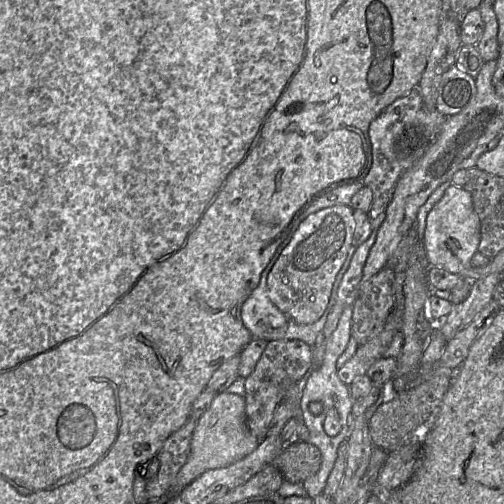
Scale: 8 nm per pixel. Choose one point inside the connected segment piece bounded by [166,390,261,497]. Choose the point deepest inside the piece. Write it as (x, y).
(221, 436)

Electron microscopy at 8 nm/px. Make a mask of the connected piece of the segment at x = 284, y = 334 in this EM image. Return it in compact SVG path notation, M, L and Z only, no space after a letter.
M288 235L287 239L281 244L276 250L276 255L272 257L269 264L262 272L260 282L258 286L252 291L248 299L243 303L241 308L241 318L242 322L248 331L252 335L252 339L264 339L266 341L271 340L301 340L304 341L309 346L313 346L316 342L317 336L319 333L323 332L325 327L325 323L327 322L328 315L332 311L334 304L337 300L338 290L340 288L341 282L339 281L337 289L332 288L332 296L330 297L329 304L323 313L323 315L312 324L298 324L289 317L287 317L284 313L282 313L270 300L268 295L268 276L272 270L272 267L276 260L279 258L283 249L290 242L290 238L292 235Z

